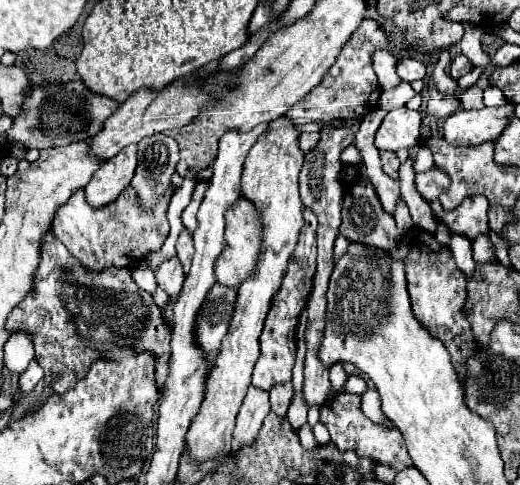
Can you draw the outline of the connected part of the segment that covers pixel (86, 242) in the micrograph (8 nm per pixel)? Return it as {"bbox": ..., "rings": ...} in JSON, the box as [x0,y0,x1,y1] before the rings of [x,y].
{"bbox":[53,186,169,270],"rings":[[[129,186],[112,203],[112,212],[109,206],[93,208],[85,200],[83,190],[75,190],[67,204],[63,204],[53,218],[53,234],[59,238],[67,250],[89,270],[105,270],[109,266],[119,268],[133,268],[139,256],[147,252],[159,250],[169,234],[167,224],[167,204],[165,198],[159,202],[155,212],[147,212],[137,204],[135,190]]]}

